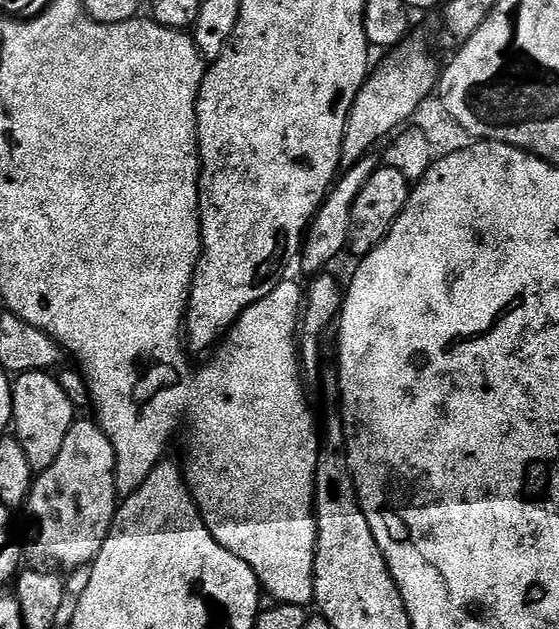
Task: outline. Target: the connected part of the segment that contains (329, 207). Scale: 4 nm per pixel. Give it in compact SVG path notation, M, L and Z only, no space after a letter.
M373 156L360 158L354 166L348 167L333 183L333 188L325 198L325 203L317 209L317 214L309 229L305 231L305 241L301 247L299 263L309 276L316 276L330 269L329 265L349 246L351 232L351 208L355 204L355 196L363 192L363 186L371 180L373 173L379 168L379 162Z

